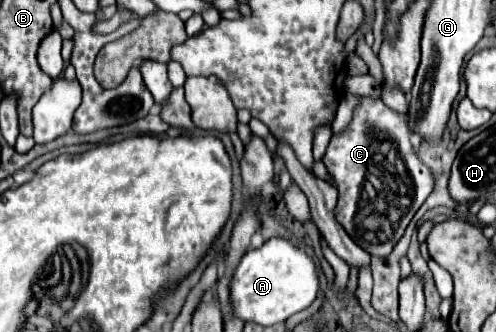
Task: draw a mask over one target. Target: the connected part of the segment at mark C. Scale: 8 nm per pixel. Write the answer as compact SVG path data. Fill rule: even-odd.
M363 97L361 105L353 111L353 121L347 131L339 137L331 137L323 163L339 189L335 219L339 219L359 247L379 257L391 253L435 187L433 171L421 161L419 151L413 147L413 131L407 119L391 111L383 101L369 97Z

